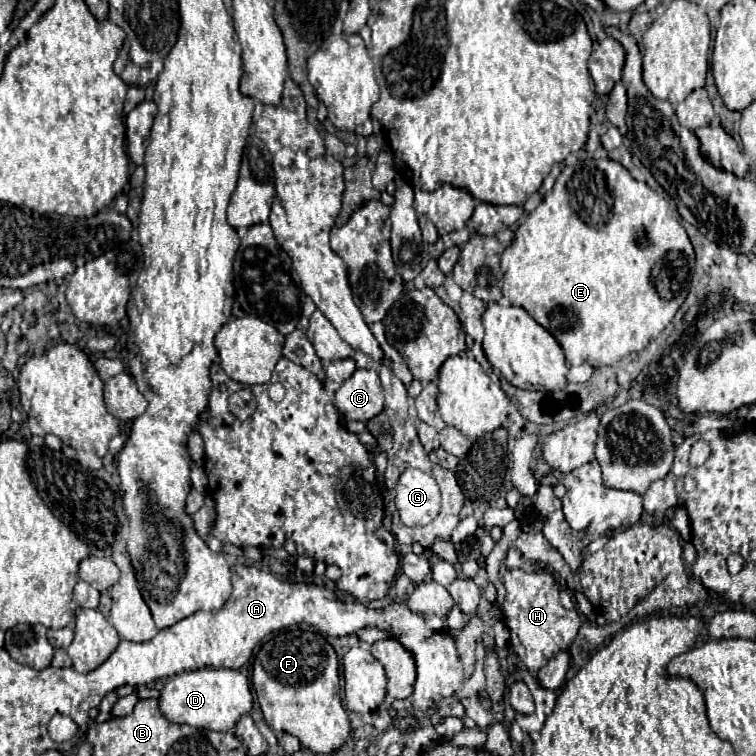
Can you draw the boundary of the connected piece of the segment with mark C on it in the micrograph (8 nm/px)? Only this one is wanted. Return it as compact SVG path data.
M356 368L354 374L334 392L334 406L346 420L366 422L382 412L384 402L380 394L380 380L374 370Z

